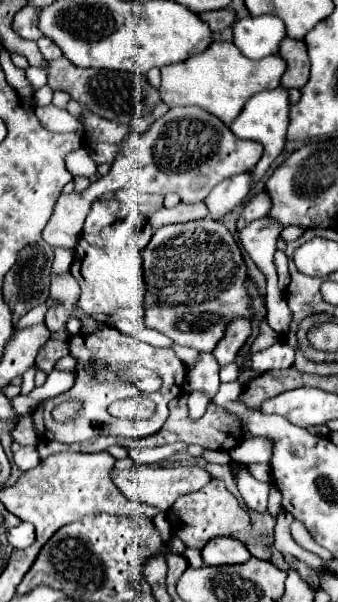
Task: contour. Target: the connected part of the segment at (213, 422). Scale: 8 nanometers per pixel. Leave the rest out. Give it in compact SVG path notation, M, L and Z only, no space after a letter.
M182 393L178 395L176 399L170 401L170 407L172 407L172 413L168 417L168 421L164 423L164 427L154 433L152 437L144 437L144 439L120 439L120 437L96 437L92 441L84 441L84 443L72 443L72 445L62 445L62 443L54 443L54 441L40 441L38 443L38 453L40 457L48 457L52 453L58 453L58 451L78 451L78 453L96 453L96 451L106 451L110 445L122 445L126 449L132 449L132 447L162 447L162 445L170 445L170 443L196 443L196 445L202 445L206 449L220 449L220 451L230 451L234 449L236 445L240 445L244 441L244 431L242 431L242 419L228 413L224 407L216 405L214 401L206 407L206 413L204 417L200 419L190 419L188 417L188 405L186 405L186 399L188 399L188 393Z

